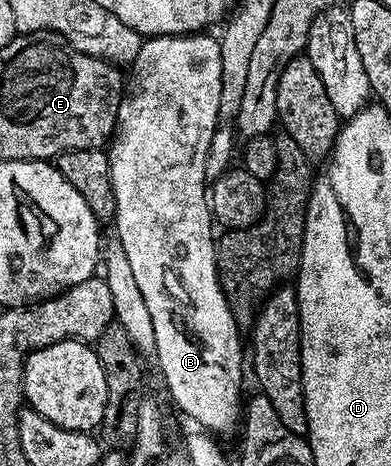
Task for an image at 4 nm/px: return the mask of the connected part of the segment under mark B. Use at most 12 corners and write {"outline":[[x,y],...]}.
{"outline":[[145,37],[107,147],[176,406],[242,418],[206,156],[225,51]]}

